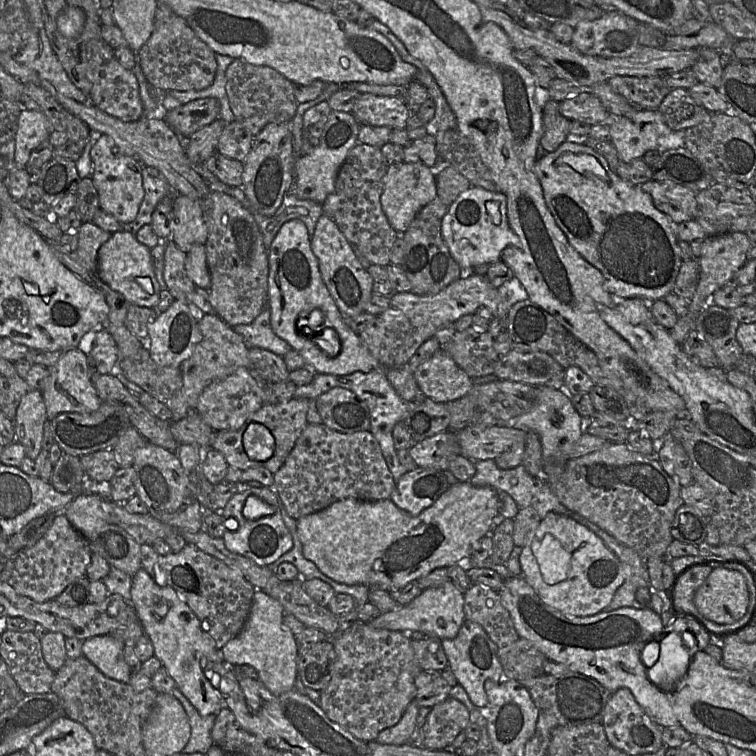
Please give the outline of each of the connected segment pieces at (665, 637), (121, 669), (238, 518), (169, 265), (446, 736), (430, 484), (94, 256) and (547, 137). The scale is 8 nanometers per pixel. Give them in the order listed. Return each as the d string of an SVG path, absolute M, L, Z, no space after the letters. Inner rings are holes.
M663 634L659 639L658 660L647 670L649 680L661 685L659 681L679 681L687 671L693 654L698 650L697 645L692 648L692 642L687 635L686 645L681 648L680 634Z
M112 634L94 636L82 642L82 654L106 677L128 683L132 670L124 660L124 646Z
M260 484L257 488L250 488L237 493L227 502L220 512L225 520L225 532L223 536L227 549L233 553L249 558L259 566L268 566L293 547L292 536L284 524L280 507L281 500L276 488L265 487ZM249 496L256 496L266 502L273 510L270 516L258 520L247 520L242 514L242 509Z
M172 240L166 241L163 277L167 291L175 299L191 304L196 286L186 273L185 260L186 254Z
M449 696L429 712L423 726L423 747L429 750L449 748L470 723L465 705Z
M416 467L404 473L390 500L401 510L416 516L431 506L452 485L440 468Z
M82 222L78 229L78 244L75 253L91 273L97 272L98 251L110 238L111 233L92 222Z
M550 99L541 110L542 133L540 144L546 152L555 151L563 142L569 139L571 121L559 110L559 102Z

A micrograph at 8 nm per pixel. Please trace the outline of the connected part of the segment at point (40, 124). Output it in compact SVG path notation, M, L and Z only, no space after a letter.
M22 109L15 133L13 168L24 169L31 151L47 140L52 128L46 116L37 110Z

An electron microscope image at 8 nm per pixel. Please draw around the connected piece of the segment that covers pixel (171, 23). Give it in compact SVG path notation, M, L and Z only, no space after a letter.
M162 3L157 6L151 37L137 52L137 62L148 83L163 91L203 90L213 83L217 72L216 53L196 35L184 18Z

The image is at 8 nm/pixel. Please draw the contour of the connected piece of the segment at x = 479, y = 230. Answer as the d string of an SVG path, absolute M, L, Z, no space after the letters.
M473 185L448 207L441 231L452 257L463 271L501 260L502 251L508 246L520 247L520 239L508 222L506 196L500 191L488 191Z

